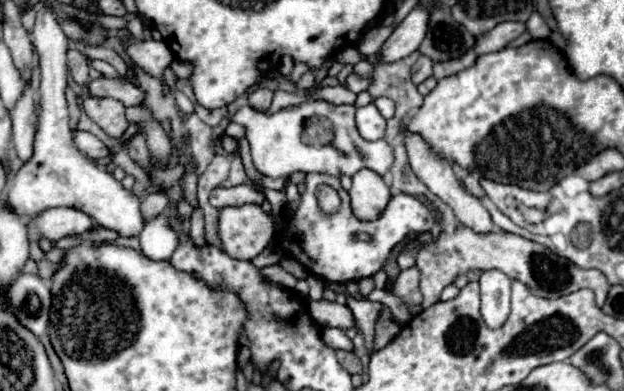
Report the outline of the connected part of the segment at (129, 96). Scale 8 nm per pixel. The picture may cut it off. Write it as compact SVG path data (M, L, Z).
M101 76L101 78L97 78L89 84L89 90L91 90L93 96L109 96L109 98L115 98L115 100L123 102L125 106L141 104L143 98L145 98L145 92L139 86L131 84L123 76L119 76L119 78Z

